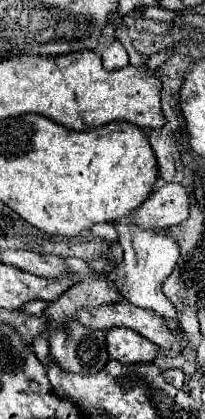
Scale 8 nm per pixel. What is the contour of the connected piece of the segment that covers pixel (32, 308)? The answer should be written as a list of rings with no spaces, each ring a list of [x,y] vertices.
[[[33,300],[33,302],[27,302],[27,306],[19,308],[19,312],[27,314],[27,316],[39,316],[39,314],[43,314],[45,308],[47,308],[47,302],[43,302],[43,300]]]

